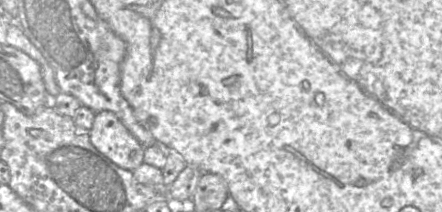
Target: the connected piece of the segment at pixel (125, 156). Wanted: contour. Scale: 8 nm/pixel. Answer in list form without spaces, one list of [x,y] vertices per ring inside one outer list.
[[[111,111],[96,113],[89,136],[99,152],[123,169],[133,172],[144,161],[145,147]]]

